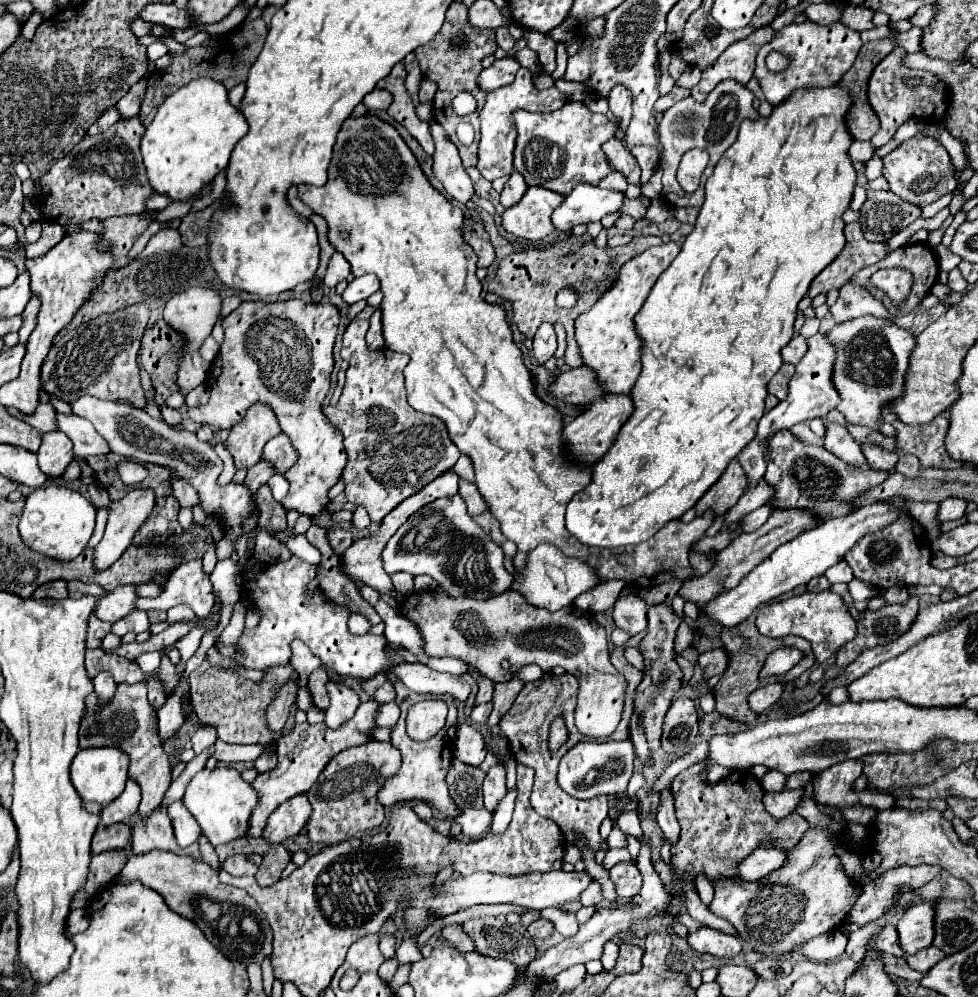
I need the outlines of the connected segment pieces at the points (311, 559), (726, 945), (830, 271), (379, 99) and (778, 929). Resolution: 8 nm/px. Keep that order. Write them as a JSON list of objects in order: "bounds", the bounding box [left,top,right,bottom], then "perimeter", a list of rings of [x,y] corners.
[{"bounds":[286,534,321,565],"perimeter":[[[304,534],[289,536],[286,540],[286,546],[291,552],[302,560],[317,565],[321,561],[321,553],[306,539]]]},{"bounds":[687,926,741,958],"perimeter":[[[703,926],[697,932],[687,936],[689,946],[699,954],[713,954],[713,956],[727,956],[733,958],[741,952],[741,940],[735,936],[727,936],[721,930]]]},{"bounds":[809,222,887,298],"perimeter":[[[859,222],[845,225],[845,238],[847,244],[839,258],[835,258],[835,264],[829,264],[813,282],[809,288],[809,296],[815,298],[819,294],[827,294],[831,288],[841,288],[847,284],[861,268],[867,268],[887,256],[887,244],[873,244],[867,242]]]},{"bounds":[363,88,393,112],"perimeter":[[[375,88],[373,92],[369,92],[369,94],[363,98],[363,104],[365,104],[371,112],[375,112],[375,110],[387,110],[387,108],[391,106],[391,102],[393,102],[393,96],[391,96],[387,90],[379,90],[379,88]]]},{"bounds":[711,820,861,954],"perimeter":[[[833,820],[829,826],[829,832],[821,832],[815,828],[809,828],[793,850],[787,850],[787,862],[783,868],[771,872],[763,880],[757,882],[743,882],[743,880],[719,880],[715,884],[715,898],[711,902],[711,912],[729,920],[737,932],[739,938],[751,946],[751,950],[761,954],[789,954],[793,948],[801,946],[803,942],[821,936],[829,930],[839,928],[847,920],[847,912],[855,904],[855,900],[861,894],[861,884],[849,878],[835,854],[835,844],[843,844],[845,840],[855,834],[855,824],[845,824],[845,830],[839,830],[839,824]]]}]

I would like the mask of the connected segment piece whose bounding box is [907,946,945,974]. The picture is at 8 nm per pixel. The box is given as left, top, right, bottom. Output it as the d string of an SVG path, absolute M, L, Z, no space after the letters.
M929 946L925 950L919 950L917 954L911 954L907 956L907 964L913 968L913 970L919 970L919 972L929 972L929 968L933 968L939 960L943 960L943 952L939 952L939 948L935 946Z

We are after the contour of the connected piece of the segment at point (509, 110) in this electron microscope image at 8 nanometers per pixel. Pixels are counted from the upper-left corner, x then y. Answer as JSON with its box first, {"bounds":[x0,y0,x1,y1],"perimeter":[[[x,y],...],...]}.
{"bounds":[477,68,567,182],"perimeter":[[[521,68],[517,72],[517,78],[513,84],[503,86],[495,92],[489,92],[485,98],[485,106],[479,110],[479,122],[481,122],[481,140],[479,140],[479,152],[477,152],[477,170],[481,176],[489,182],[501,176],[509,176],[514,171],[513,152],[517,137],[512,113],[519,108],[525,108],[529,112],[551,112],[559,110],[567,102],[567,96],[559,92],[557,88],[549,90],[537,90],[533,86],[531,72],[527,68]]]}

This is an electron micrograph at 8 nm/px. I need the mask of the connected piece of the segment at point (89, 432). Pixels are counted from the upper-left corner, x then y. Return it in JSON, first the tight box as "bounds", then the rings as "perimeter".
{"bounds":[57,414,111,460],"perimeter":[[[57,414],[57,426],[61,432],[65,432],[71,438],[71,442],[75,444],[75,456],[81,460],[87,456],[101,456],[111,452],[103,436],[95,432],[89,420],[83,420],[75,414],[69,414],[69,416]]]}

